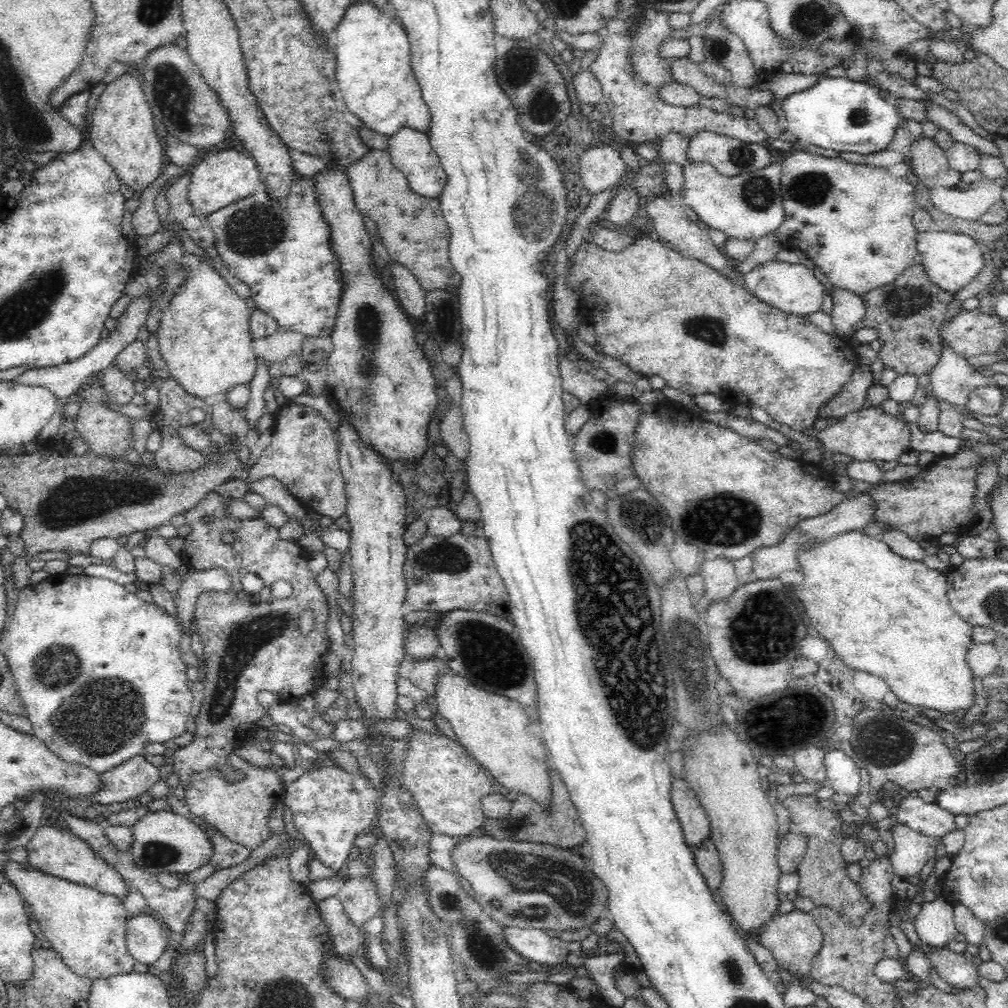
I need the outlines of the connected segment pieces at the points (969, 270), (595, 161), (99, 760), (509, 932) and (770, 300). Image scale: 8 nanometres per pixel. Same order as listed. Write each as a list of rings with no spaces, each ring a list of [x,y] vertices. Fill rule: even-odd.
[[[932,228],[927,232],[916,233],[917,252],[923,256],[923,267],[926,275],[938,288],[955,295],[968,286],[977,276],[984,264],[982,259],[983,246],[979,239],[965,232],[954,234],[939,232]]]
[[[608,146],[591,148],[580,156],[579,174],[584,186],[592,194],[604,192],[620,180],[627,166],[621,154]]]
[[[66,572],[58,573],[49,575],[38,584],[24,586],[18,596],[12,622],[4,630],[3,639],[8,641],[7,661],[19,696],[29,712],[28,719],[32,723],[32,734],[36,735],[60,759],[66,760],[66,763],[78,763],[102,774],[122,764],[126,759],[143,754],[146,744],[163,744],[186,732],[186,720],[190,716],[193,696],[191,690],[188,689],[186,664],[181,659],[181,633],[174,618],[166,612],[166,609],[159,607],[154,602],[148,603],[141,600],[136,593],[131,594],[125,586],[116,584],[108,578],[92,578],[84,573],[72,575]]]
[[[503,927],[502,937],[518,955],[536,964],[560,965],[570,953],[566,942],[557,936],[551,938],[546,931],[538,929]]]
[[[766,261],[745,274],[743,287],[762,302],[769,304],[782,312],[808,317],[818,310],[822,310],[825,287],[814,277],[812,269],[800,264],[790,264],[781,261]]]

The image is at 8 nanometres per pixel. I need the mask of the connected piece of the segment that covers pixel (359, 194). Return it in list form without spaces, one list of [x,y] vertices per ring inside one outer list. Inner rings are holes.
[[[370,150],[368,155],[347,167],[347,175],[357,209],[362,216],[376,223],[379,238],[392,262],[406,267],[426,292],[446,291],[449,286],[458,288],[461,284],[461,276],[454,270],[449,259],[450,232],[442,215],[439,200],[434,197],[420,196],[412,191],[406,177],[392,165],[387,151]]]

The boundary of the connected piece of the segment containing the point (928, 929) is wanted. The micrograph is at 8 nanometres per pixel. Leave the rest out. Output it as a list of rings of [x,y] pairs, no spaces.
[[[941,895],[921,906],[913,925],[922,942],[944,948],[948,942],[954,940],[957,930],[953,908],[954,903],[949,903]]]

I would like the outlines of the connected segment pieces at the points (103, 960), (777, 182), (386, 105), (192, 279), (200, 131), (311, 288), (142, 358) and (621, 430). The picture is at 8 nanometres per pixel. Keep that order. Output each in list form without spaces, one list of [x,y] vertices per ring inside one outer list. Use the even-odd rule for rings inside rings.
[[[7,862],[4,874],[10,878],[8,882],[16,886],[19,895],[30,904],[43,935],[62,957],[62,962],[76,975],[93,981],[133,971],[135,960],[124,944],[124,924],[129,916],[117,896],[58,879],[36,869],[24,870],[14,862]]]
[[[781,163],[770,164],[764,168],[736,176],[722,176],[710,164],[691,164],[683,166],[684,200],[686,204],[698,214],[702,222],[706,222],[710,229],[720,230],[727,238],[738,238],[744,241],[757,241],[762,236],[775,233],[786,218],[783,210],[783,195],[781,194]]]
[[[366,2],[348,8],[334,32],[335,74],[347,108],[362,125],[388,138],[402,128],[430,131],[431,115],[412,72],[408,39],[404,26]]]
[[[206,262],[198,270],[188,270],[186,284],[176,298],[164,308],[157,330],[160,354],[169,376],[192,396],[207,403],[229,398],[228,392],[238,384],[251,384],[257,371],[249,320],[251,308],[246,305],[218,272]]]
[[[170,42],[150,50],[143,62],[142,91],[153,117],[164,124],[167,134],[174,136],[178,142],[196,146],[198,149],[211,148],[227,139],[229,115],[221,106],[218,94],[206,85],[186,48]]]
[[[301,177],[290,184],[286,200],[276,200],[260,189],[225,207],[206,216],[214,233],[217,255],[232,276],[250,286],[256,306],[274,318],[281,330],[318,338],[331,336],[342,295],[342,272],[338,269],[338,256],[330,248],[331,230],[318,207],[313,184]],[[270,266],[274,266],[274,274],[270,272]]]
[[[145,337],[129,344],[112,363],[131,380],[142,381],[154,375],[146,354]]]
[[[608,392],[598,399],[590,401],[588,404],[588,419],[582,424],[579,431],[570,437],[572,450],[581,472],[582,482],[591,492],[602,491],[609,499],[642,488],[641,480],[637,478],[631,461],[642,404],[636,399],[618,400],[614,396],[613,392]]]

